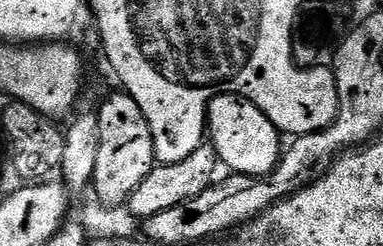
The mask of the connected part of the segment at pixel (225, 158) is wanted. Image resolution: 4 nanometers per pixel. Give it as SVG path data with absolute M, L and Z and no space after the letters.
M222 94L210 101L206 124L209 145L214 147L219 163L225 169L227 166L227 171L257 180L278 169L284 153L283 135L272 124L270 117L256 108L256 104L234 94Z

